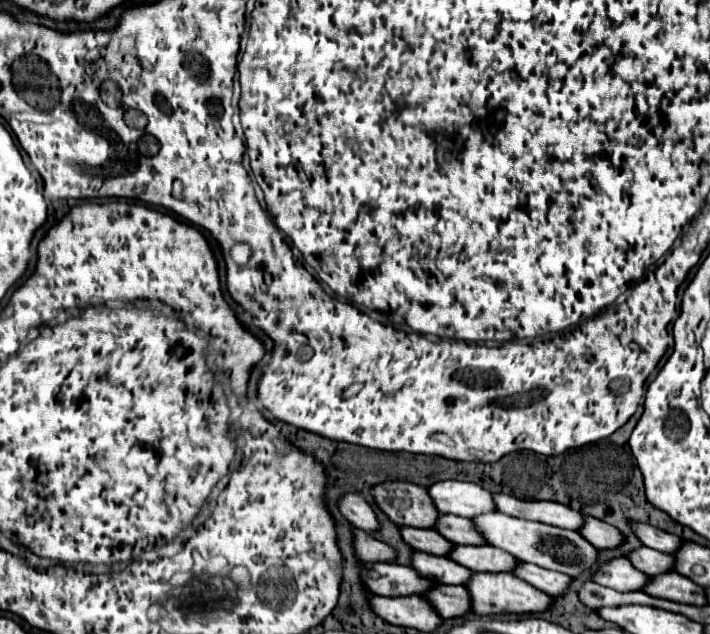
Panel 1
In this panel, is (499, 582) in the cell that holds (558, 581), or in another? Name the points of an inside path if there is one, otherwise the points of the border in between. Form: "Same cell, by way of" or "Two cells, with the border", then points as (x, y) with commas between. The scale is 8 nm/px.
Two cells, with the border (510, 572), (512, 575), (518, 576), (526, 581), (526, 583), (532, 585), (532, 587), (536, 587), (536, 589), (540, 589), (540, 591), (553, 596)

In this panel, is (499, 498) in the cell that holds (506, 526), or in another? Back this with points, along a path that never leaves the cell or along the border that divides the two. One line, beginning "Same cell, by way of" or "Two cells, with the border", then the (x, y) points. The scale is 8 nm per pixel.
Two cells, with the border (495, 510), (518, 519), (537, 521), (538, 523), (555, 525), (562, 529), (577, 531)

